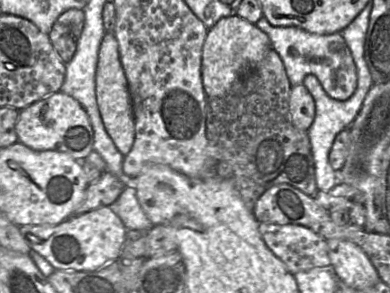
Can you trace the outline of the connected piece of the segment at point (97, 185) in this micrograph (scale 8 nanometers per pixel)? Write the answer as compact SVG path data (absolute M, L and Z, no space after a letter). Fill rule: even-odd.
M103 171L100 177L87 185L85 197L73 214L82 214L112 204L121 194L125 184L109 171Z

